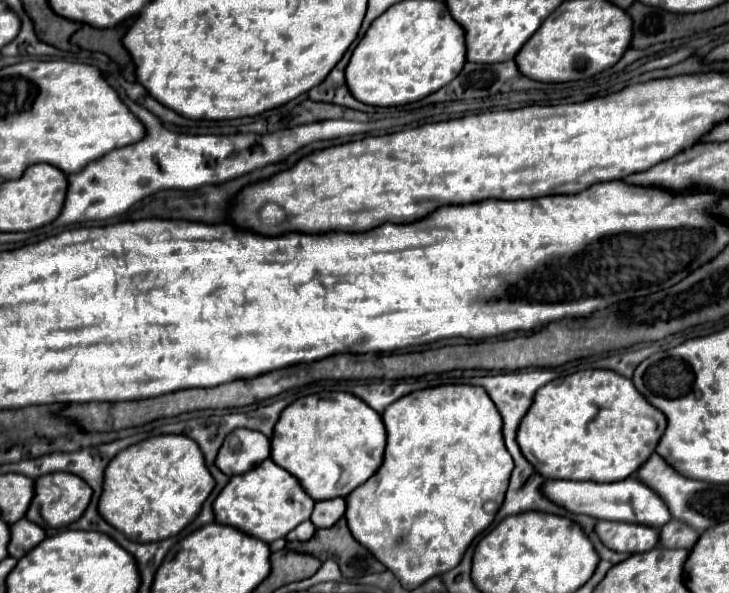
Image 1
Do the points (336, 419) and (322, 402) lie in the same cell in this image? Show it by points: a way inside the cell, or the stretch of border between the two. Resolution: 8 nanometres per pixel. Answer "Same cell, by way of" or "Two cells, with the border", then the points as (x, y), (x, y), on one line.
Same cell, by way of (332, 410)

